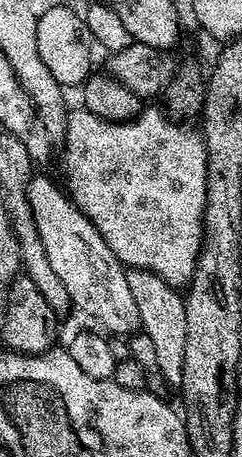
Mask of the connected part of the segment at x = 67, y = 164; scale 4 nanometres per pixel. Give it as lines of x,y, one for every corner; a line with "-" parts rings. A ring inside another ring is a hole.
81,107
71,108
66,118
66,135
60,142
62,148
62,173
66,176
65,192
71,201
78,206
78,210
87,217
100,231
104,243
108,243
111,251
118,256
123,266
130,269
147,269
160,279
175,287
189,286
194,268
198,262
198,253
202,250
202,216
206,210
206,142
201,132
185,129
174,121
169,121
158,109
143,108
137,117
130,121
109,121
100,119
100,115
92,115
92,111

